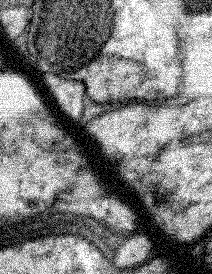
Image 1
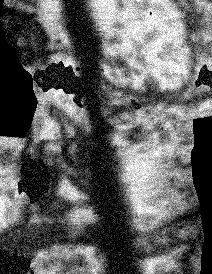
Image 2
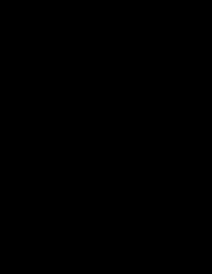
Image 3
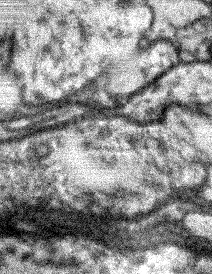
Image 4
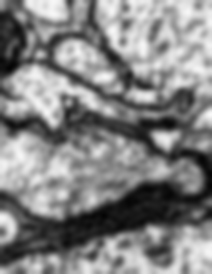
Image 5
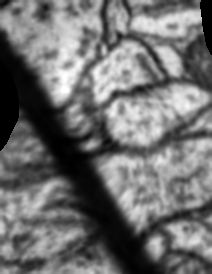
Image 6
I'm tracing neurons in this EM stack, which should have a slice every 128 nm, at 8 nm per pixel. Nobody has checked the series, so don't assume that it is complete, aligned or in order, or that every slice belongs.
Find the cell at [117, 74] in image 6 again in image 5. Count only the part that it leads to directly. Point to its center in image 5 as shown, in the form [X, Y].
[75, 56]

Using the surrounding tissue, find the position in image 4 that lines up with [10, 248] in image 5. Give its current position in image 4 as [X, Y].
[187, 241]

